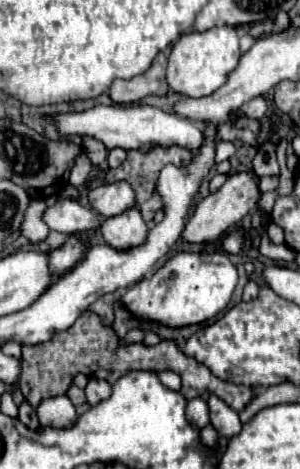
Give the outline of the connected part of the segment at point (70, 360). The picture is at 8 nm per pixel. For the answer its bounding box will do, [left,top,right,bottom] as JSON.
[19,310,255,412]

